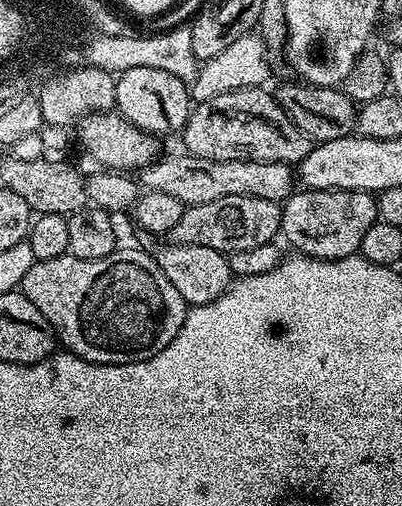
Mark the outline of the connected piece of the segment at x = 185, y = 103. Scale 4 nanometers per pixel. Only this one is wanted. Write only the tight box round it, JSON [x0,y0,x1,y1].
[115,66,192,138]

